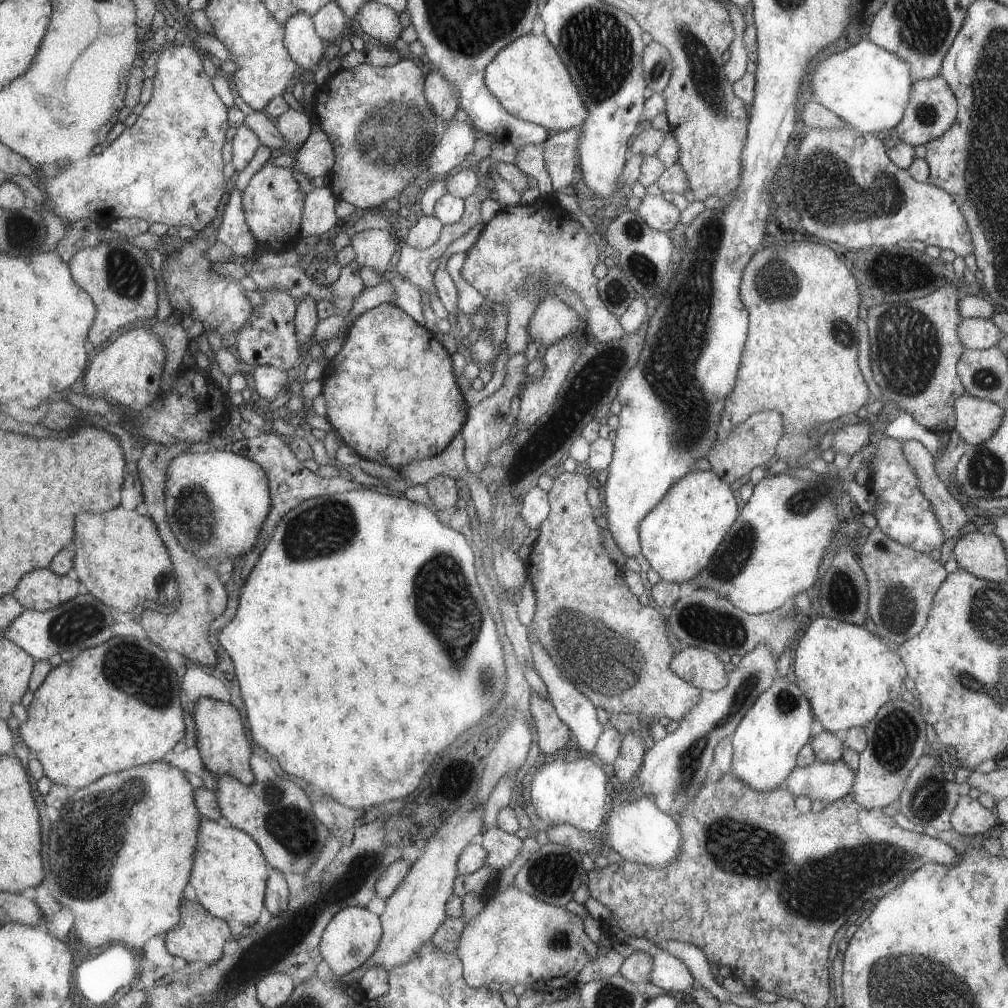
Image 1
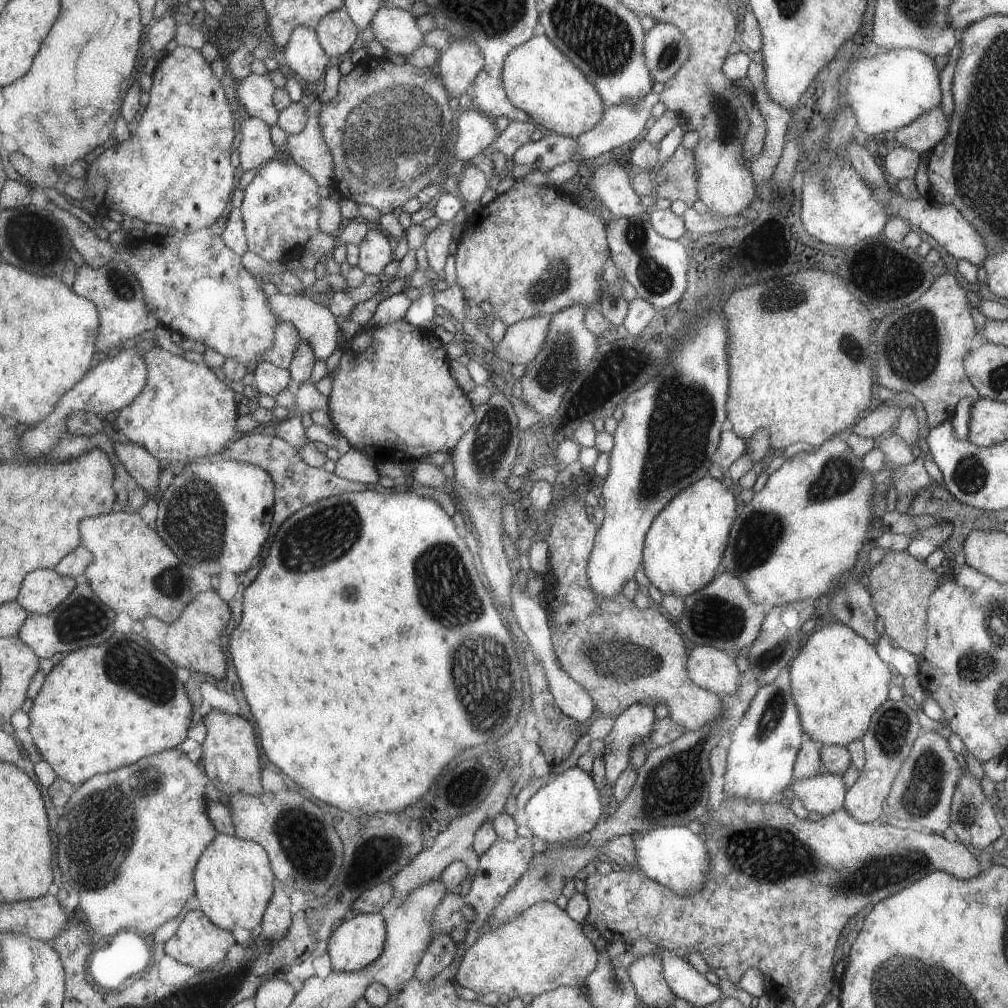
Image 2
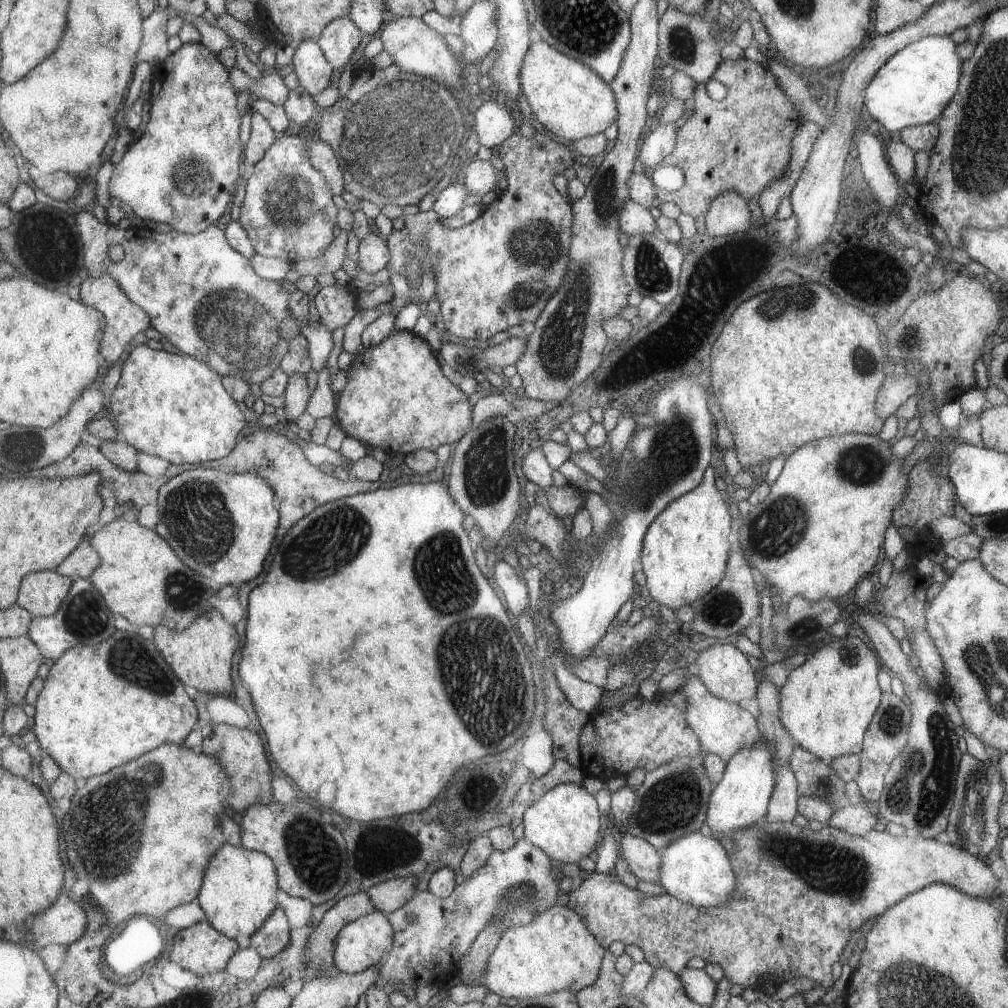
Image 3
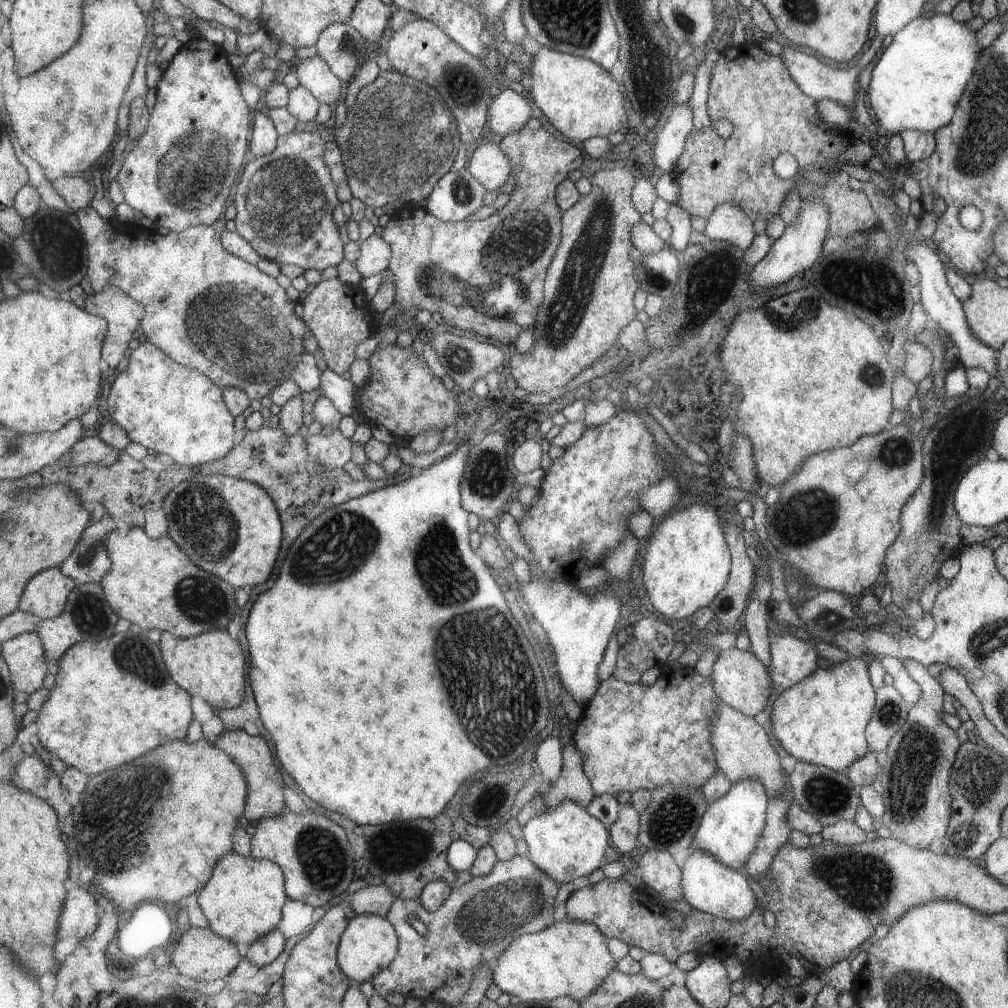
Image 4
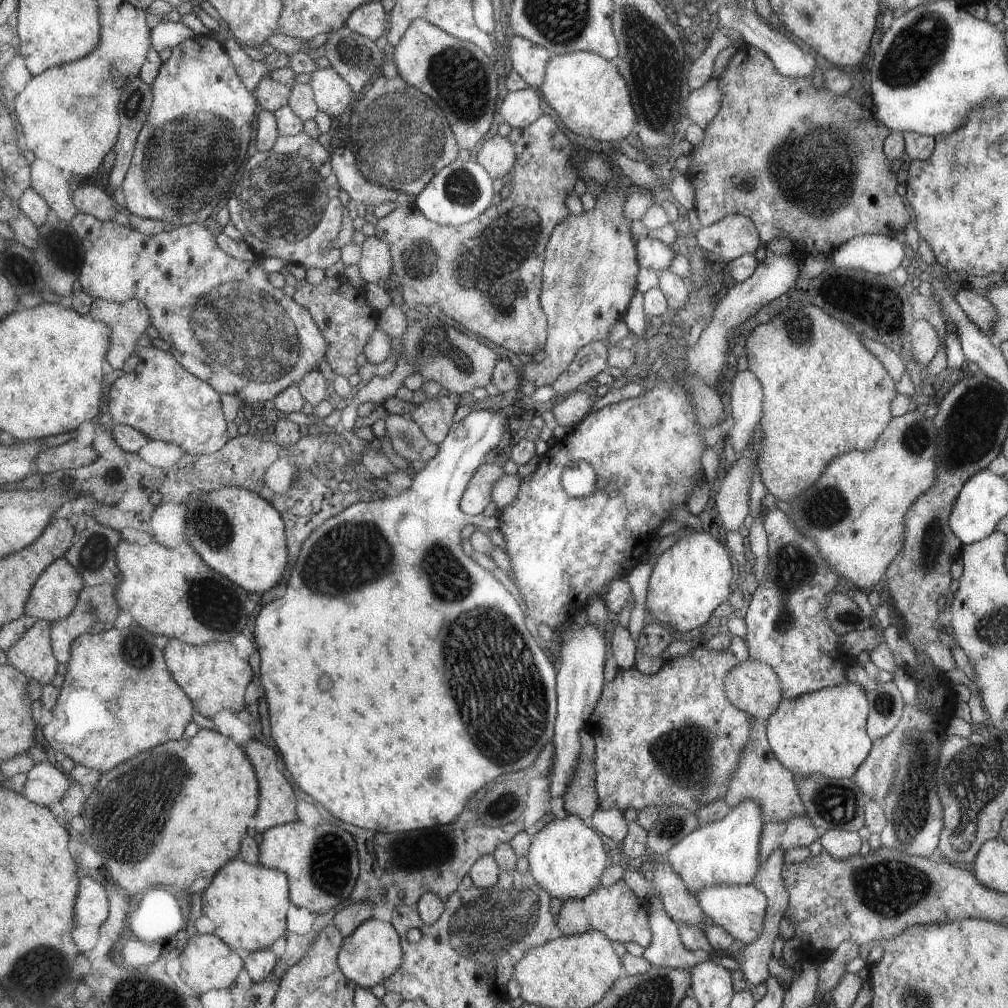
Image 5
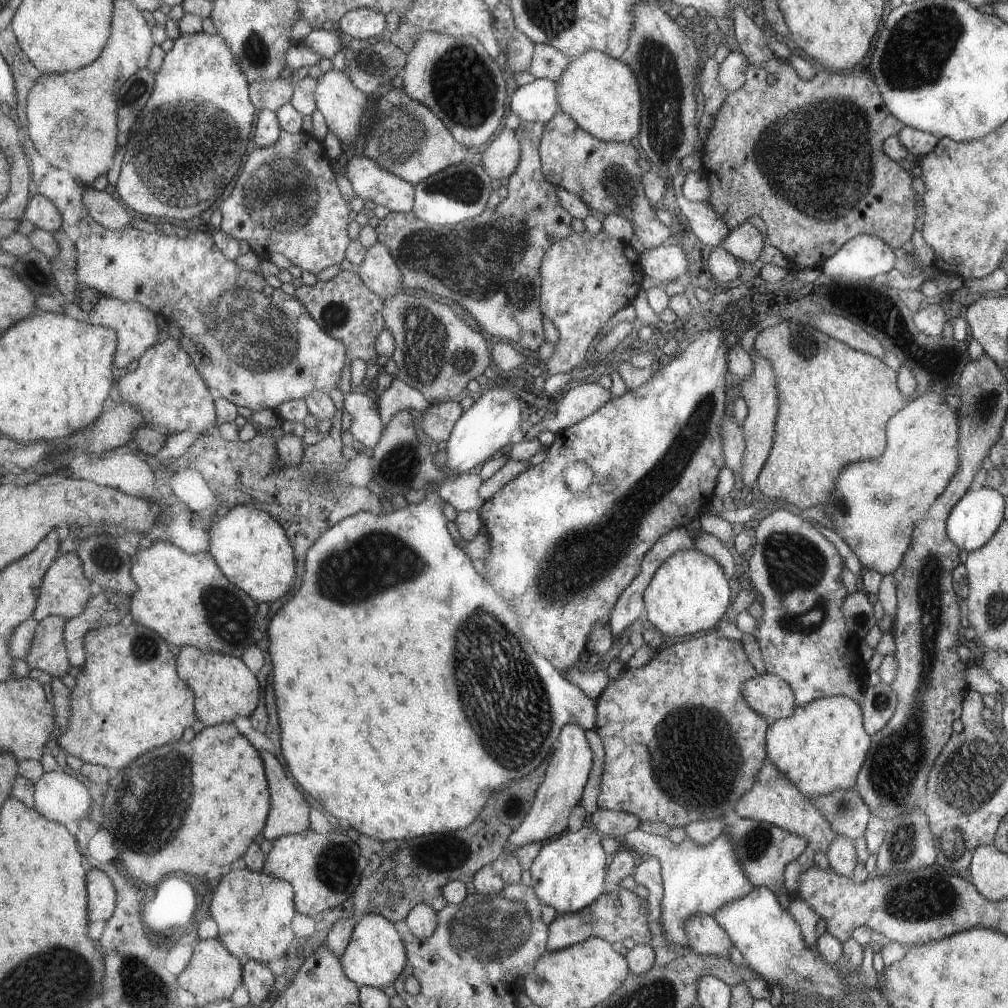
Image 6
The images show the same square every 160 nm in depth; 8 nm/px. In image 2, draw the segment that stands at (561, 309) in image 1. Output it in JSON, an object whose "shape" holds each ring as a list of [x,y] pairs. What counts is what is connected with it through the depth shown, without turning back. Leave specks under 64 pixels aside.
{"shape":[[[541,315],[509,325],[491,355],[499,362],[526,365],[540,351],[551,317]]]}

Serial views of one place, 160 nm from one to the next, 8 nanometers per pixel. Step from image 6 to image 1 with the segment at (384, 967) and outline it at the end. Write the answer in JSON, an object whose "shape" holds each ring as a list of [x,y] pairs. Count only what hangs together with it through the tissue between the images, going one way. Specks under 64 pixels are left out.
{"shape":[[[350,905],[333,916],[328,928],[324,929],[324,935],[321,936],[320,952],[321,958],[329,966],[334,977],[340,979],[371,959],[373,950],[378,948],[377,940],[383,935],[379,920],[375,914],[356,905]]]}

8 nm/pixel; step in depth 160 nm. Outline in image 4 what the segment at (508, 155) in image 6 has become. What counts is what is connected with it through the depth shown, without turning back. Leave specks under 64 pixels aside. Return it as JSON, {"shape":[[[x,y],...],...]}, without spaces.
{"shape":[[[490,140],[477,144],[465,165],[486,192],[509,183],[511,168],[508,158]]]}

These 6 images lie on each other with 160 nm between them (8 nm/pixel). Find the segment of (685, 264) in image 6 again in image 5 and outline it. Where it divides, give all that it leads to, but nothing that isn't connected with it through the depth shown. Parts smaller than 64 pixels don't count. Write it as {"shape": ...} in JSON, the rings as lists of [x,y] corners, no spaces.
{"shape":[[[645,237],[636,244],[636,263],[639,268],[665,271],[673,260],[675,253],[671,246],[657,239]]]}

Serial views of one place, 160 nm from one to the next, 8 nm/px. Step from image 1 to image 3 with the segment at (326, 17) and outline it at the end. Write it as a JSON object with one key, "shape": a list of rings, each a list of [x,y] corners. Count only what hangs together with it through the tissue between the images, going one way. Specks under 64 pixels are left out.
{"shape":[[[347,16],[333,19],[316,40],[325,60],[333,68],[341,69],[347,63],[355,48],[359,46],[362,32]]]}

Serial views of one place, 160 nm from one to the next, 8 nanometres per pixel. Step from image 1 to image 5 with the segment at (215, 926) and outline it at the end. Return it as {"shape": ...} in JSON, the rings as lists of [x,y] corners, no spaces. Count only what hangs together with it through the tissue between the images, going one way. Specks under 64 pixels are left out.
{"shape":[[[195,934],[189,938],[185,948],[179,955],[180,972],[179,978],[187,984],[189,993],[194,996],[201,996],[204,992],[212,989],[227,989],[235,983],[236,976],[244,968],[244,961],[233,954],[232,949],[220,939],[211,934]]]}

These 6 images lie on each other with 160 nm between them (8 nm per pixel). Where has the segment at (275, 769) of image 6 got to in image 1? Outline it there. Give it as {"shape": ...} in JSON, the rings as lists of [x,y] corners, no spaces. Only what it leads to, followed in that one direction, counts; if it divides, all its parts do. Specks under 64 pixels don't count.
{"shape":[[[199,697],[194,701],[194,716],[196,726],[196,747],[201,762],[209,771],[209,775],[229,775],[241,784],[250,785],[255,782],[249,766],[250,756],[254,746],[245,738],[243,724],[237,709],[230,703],[222,703],[210,698]]]}

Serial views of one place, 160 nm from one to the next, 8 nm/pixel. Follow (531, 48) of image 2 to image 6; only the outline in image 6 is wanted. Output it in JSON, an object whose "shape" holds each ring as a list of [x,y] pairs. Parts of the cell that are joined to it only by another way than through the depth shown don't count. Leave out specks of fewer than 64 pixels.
{"shape":[[[585,51],[572,59],[556,81],[558,104],[579,127],[599,140],[629,143],[640,132],[641,92],[632,68],[599,51]]]}

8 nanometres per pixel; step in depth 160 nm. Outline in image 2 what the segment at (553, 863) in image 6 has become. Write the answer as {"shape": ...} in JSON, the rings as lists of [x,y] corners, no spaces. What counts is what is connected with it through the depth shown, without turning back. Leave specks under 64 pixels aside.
{"shape":[[[565,765],[559,768],[557,774],[550,783],[540,786],[526,800],[524,805],[526,826],[533,836],[537,836],[543,842],[563,842],[577,838],[579,834],[587,834],[595,827],[595,822],[601,814],[599,794],[593,786],[591,776],[587,771],[579,770],[576,765]]]}

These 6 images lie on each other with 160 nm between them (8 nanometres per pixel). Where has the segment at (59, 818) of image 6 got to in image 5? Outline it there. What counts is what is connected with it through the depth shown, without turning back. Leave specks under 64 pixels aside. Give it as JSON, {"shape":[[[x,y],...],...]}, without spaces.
{"shape":[[[51,761],[41,762],[28,772],[28,781],[23,794],[30,801],[51,806],[53,802],[61,802],[72,787],[69,778],[63,771],[61,772],[61,768],[51,763]]]}

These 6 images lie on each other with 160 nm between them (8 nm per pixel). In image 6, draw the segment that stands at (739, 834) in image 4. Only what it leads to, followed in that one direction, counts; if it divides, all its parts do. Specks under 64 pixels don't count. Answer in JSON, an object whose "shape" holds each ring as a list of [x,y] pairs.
{"shape":[[[640,829],[632,830],[631,832],[625,833],[623,836],[623,847],[627,847],[629,850],[634,850],[637,852],[643,852],[644,854],[649,854],[653,857],[657,857],[660,862],[660,873],[662,876],[662,899],[660,902],[660,921],[662,924],[662,929],[664,932],[664,935],[668,938],[668,940],[676,945],[677,947],[683,947],[682,951],[685,950],[685,948],[689,948],[688,946],[688,938],[686,937],[686,932],[684,928],[684,921],[686,919],[689,919],[693,915],[711,915],[723,907],[724,905],[727,905],[728,903],[733,903],[737,899],[741,899],[745,895],[748,894],[749,891],[752,890],[752,884],[750,883],[750,880],[748,877],[744,875],[743,869],[740,867],[740,864],[736,861],[736,856],[734,855],[732,843],[730,842],[730,839],[724,835],[722,832],[717,835],[711,842],[708,842],[706,845],[696,845],[691,839],[683,839],[679,844],[673,844],[669,839],[665,837],[661,837],[659,835],[650,835],[648,833],[644,833]]]}

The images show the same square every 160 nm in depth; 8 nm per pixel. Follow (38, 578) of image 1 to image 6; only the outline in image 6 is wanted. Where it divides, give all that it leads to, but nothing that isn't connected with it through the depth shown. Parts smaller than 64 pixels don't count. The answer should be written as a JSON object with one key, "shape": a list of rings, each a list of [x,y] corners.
{"shape":[[[76,552],[66,553],[49,568],[44,576],[44,583],[41,587],[39,604],[32,618],[39,622],[44,621],[51,615],[59,615],[68,620],[79,616],[88,607],[97,587],[89,580],[84,569],[84,562]]]}

